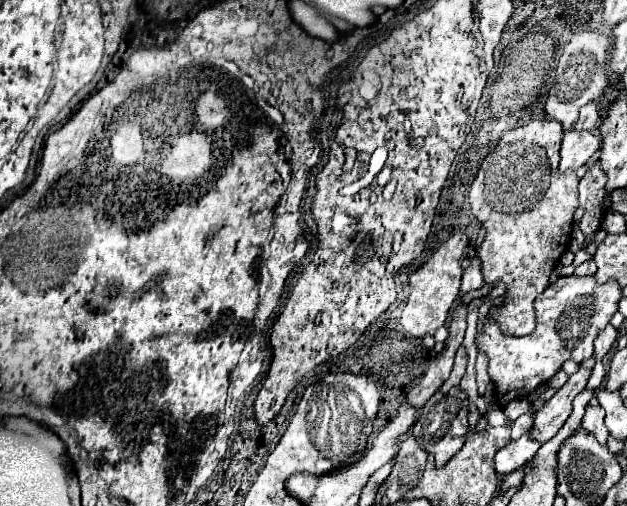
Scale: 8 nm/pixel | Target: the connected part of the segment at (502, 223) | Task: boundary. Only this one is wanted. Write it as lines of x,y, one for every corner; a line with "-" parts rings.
532,120
520,128
506,132
502,140
498,140
496,150
482,162
482,168
476,180
472,182
468,194
472,214
480,218
486,228
486,238
478,248
484,280
490,286
498,286
498,282
508,282
508,290
504,294
504,304
500,306
500,312
488,312
488,316
498,324
498,328
506,336
526,336
534,330
534,298
548,286
548,278
554,266
558,264
558,258
568,248
572,216
579,206
579,179
575,171
569,170
562,174
558,172
558,150
562,136
564,128
556,120

